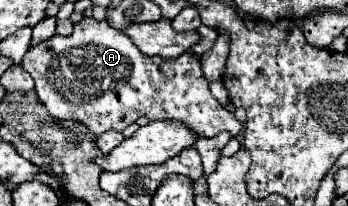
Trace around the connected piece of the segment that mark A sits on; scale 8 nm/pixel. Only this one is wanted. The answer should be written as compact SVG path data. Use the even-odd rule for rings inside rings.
M93 17L75 23L73 33L67 37L53 35L29 47L21 67L33 77L35 93L49 115L83 123L95 135L109 129L123 131L137 117L179 121L199 137L215 137L221 131L237 135L243 129L235 115L225 111L211 95L197 55L183 53L177 59L157 59L155 63L127 35L109 27L107 21L95 21Z

